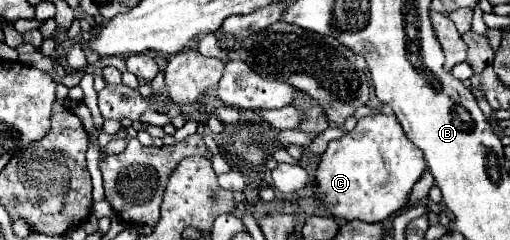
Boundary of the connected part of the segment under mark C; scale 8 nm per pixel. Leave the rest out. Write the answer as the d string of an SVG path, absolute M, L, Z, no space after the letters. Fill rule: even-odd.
M379 114L379 116L367 116L361 118L355 126L355 130L345 132L343 138L333 140L325 154L321 156L321 162L317 166L315 180L311 182L315 200L325 208L327 214L333 218L341 218L345 222L361 220L361 222L381 222L395 212L399 212L403 206L407 206L409 194L413 184L421 178L425 170L425 158L419 148L415 148L413 142L405 136L401 124L393 114Z

